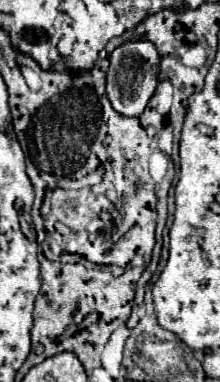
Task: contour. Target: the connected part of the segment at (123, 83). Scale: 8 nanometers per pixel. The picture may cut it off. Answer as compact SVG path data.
M136 39L136 41L126 41L120 47L116 47L110 53L110 69L106 73L106 91L112 107L128 117L136 117L144 111L146 103L154 95L156 83L158 83L158 71L160 71L160 57L148 39Z

